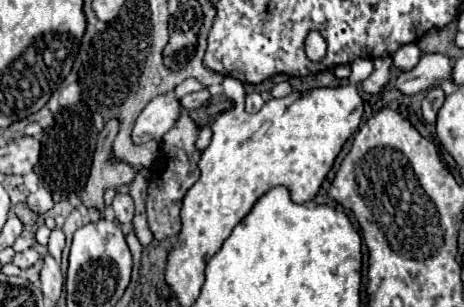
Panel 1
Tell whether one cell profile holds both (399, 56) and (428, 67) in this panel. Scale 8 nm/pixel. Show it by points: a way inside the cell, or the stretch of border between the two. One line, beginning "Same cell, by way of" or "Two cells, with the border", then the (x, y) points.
Two cells, with the border (402, 72), (412, 71), (412, 69), (414, 69), (414, 67), (418, 65), (420, 59), (423, 57), (424, 54)

